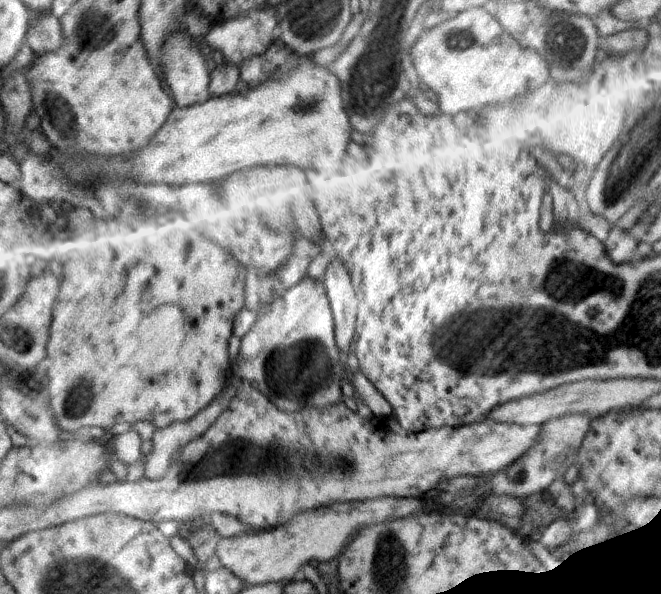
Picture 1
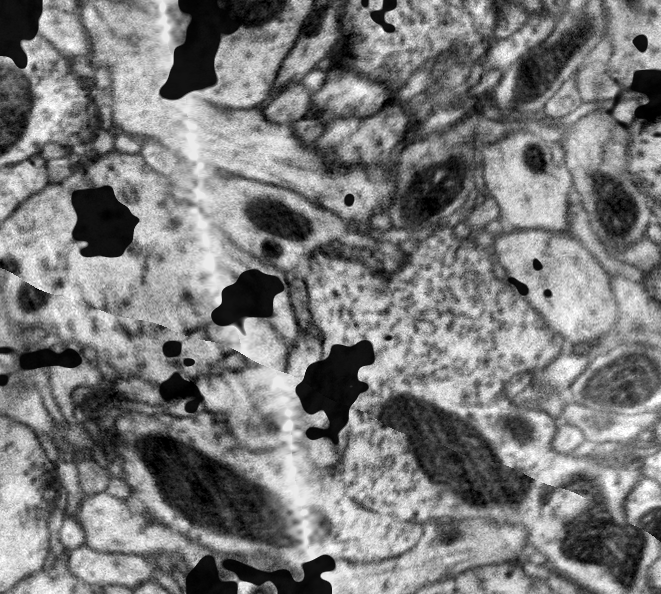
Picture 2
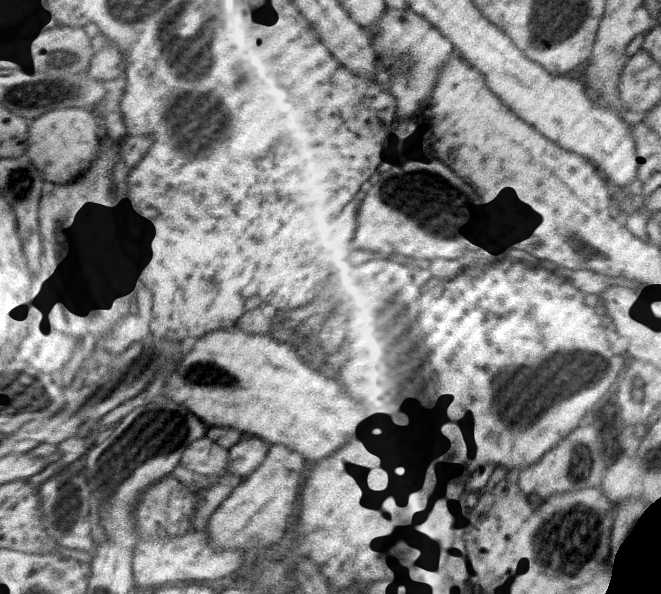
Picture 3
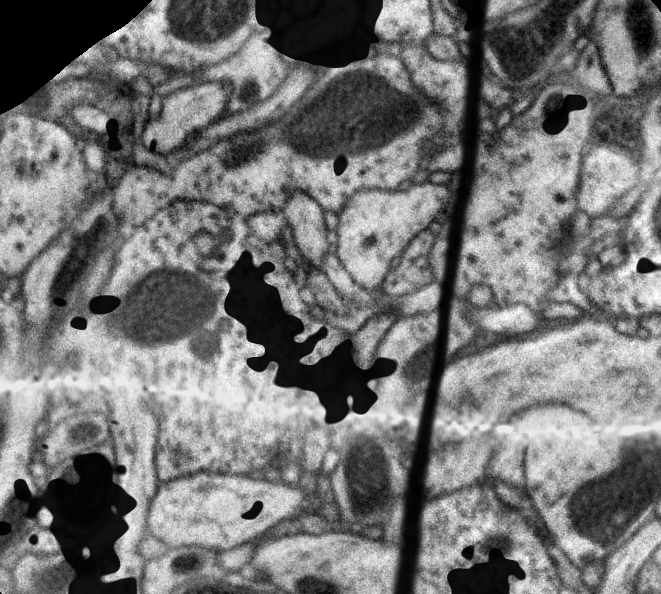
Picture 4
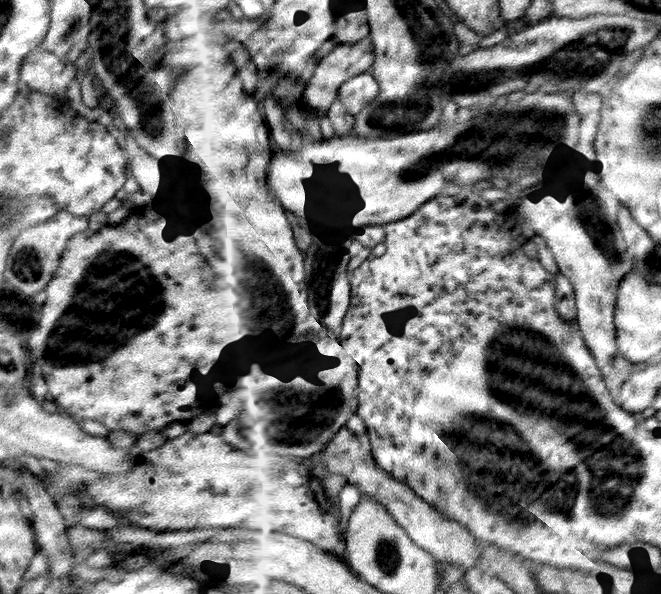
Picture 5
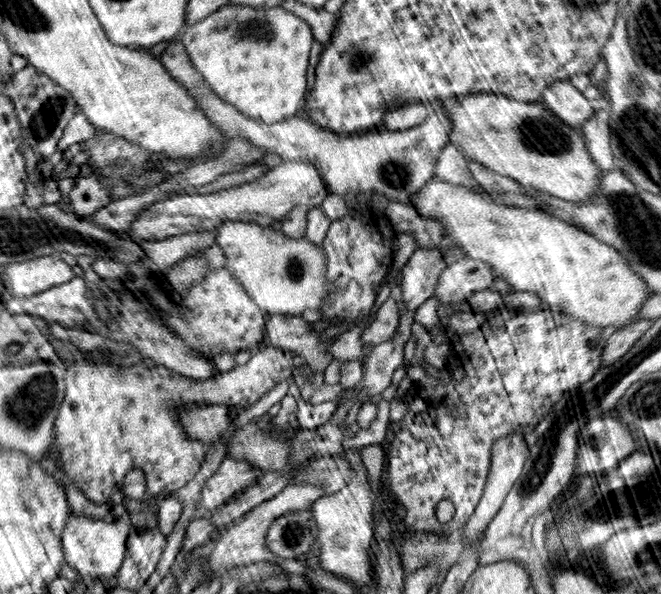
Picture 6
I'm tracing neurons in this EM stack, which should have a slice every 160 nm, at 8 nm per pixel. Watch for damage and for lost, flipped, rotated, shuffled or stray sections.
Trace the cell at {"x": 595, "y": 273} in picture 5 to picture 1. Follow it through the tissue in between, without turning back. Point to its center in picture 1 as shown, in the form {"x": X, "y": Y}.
{"x": 467, "y": 59}

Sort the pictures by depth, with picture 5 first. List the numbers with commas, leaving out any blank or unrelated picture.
5, 3, 1, 2, 4, 6

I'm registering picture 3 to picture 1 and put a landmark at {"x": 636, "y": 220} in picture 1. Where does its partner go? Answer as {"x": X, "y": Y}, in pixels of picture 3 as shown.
{"x": 91, "y": 59}

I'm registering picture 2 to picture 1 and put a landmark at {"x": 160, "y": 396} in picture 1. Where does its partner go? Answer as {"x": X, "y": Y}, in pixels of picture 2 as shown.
{"x": 113, "y": 349}

